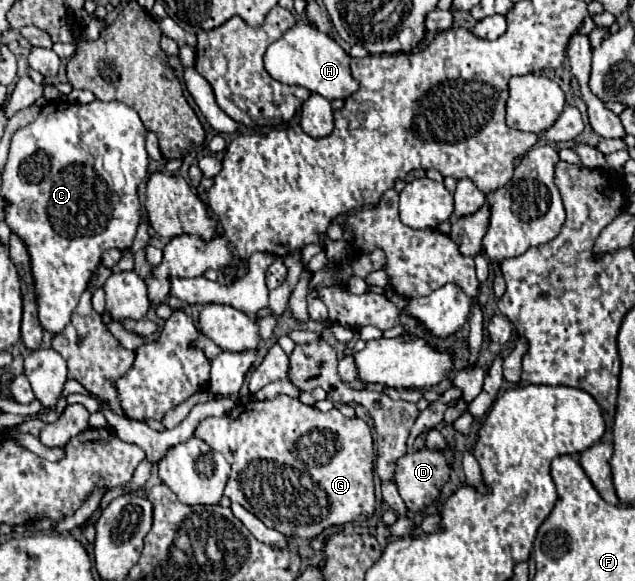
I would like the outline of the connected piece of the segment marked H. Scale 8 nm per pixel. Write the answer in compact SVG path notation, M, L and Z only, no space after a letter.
M298 22L280 40L276 40L264 56L264 66L268 74L278 82L304 86L310 92L318 92L326 100L336 100L336 98L346 100L358 90L358 82L350 72L350 56L346 54L346 50L328 34L314 28L312 24Z

